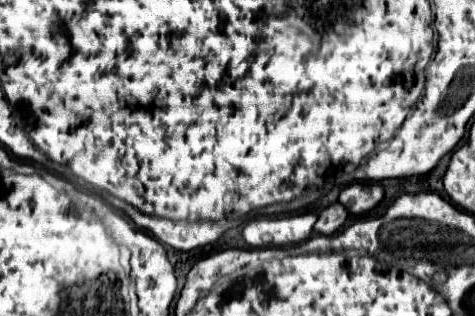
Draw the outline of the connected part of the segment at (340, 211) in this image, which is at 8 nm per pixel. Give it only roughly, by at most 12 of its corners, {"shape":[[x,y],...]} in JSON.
{"shape":[[336,202],[318,214],[314,232],[334,234],[348,212]]}

